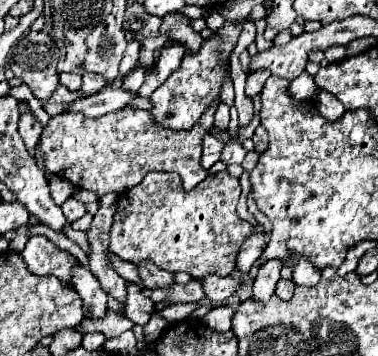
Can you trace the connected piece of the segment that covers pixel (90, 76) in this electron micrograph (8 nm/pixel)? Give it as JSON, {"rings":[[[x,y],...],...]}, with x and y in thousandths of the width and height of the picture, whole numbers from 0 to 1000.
{"rings":[[[228,205],[228,211],[217,211],[217,222],[222,222],[222,233],[217,233],[217,261],[222,267],[238,267],[238,261],[259,261],[265,250],[275,250],[275,222],[270,222],[270,211],[249,211],[249,205]]]}

